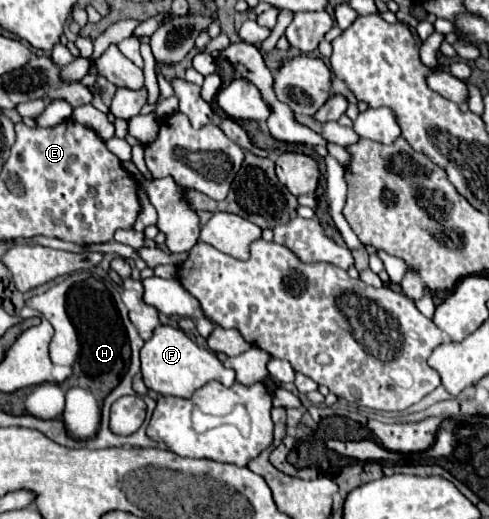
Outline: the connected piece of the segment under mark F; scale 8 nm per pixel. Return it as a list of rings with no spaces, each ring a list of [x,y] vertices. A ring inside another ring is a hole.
[[[159,325],[153,331],[153,337],[143,345],[141,349],[141,373],[143,381],[149,389],[161,393],[161,395],[173,395],[189,399],[199,387],[203,387],[209,381],[221,381],[225,387],[231,387],[235,383],[235,371],[227,369],[215,353],[197,347],[181,329],[175,329],[171,325]]]

